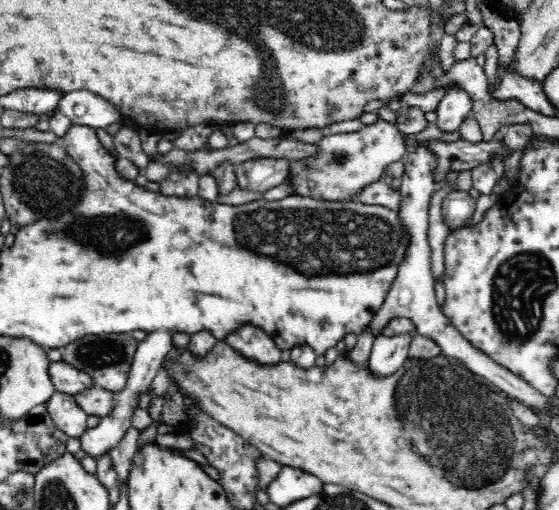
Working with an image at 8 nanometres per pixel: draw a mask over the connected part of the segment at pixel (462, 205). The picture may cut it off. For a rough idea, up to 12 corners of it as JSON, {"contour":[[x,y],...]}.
{"contour":[[461,190],[449,192],[441,217],[449,229],[469,225],[476,200]]}

